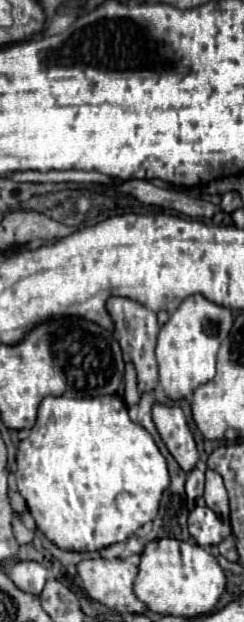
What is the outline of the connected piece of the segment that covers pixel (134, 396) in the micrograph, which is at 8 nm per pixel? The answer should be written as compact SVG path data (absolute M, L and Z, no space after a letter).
M131 364L125 366L125 394L123 394L123 400L127 406L135 406L139 402L141 394L137 390L137 378L135 378L135 370Z

